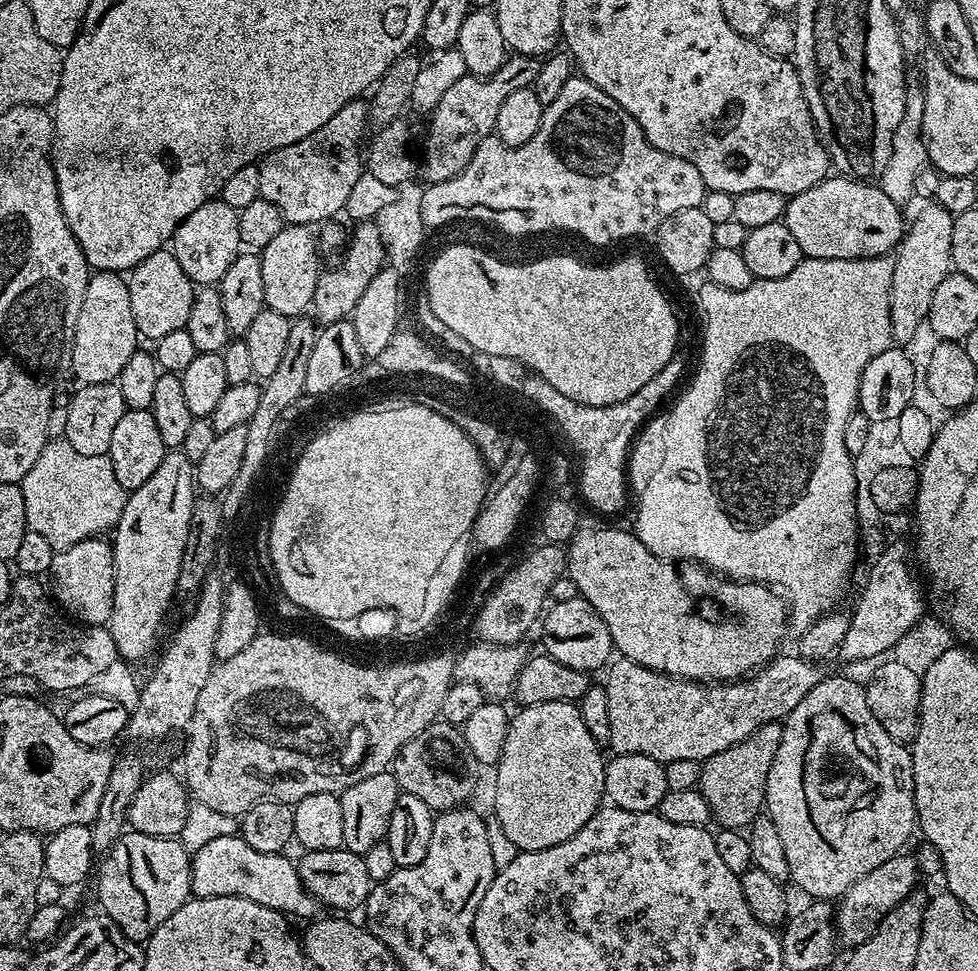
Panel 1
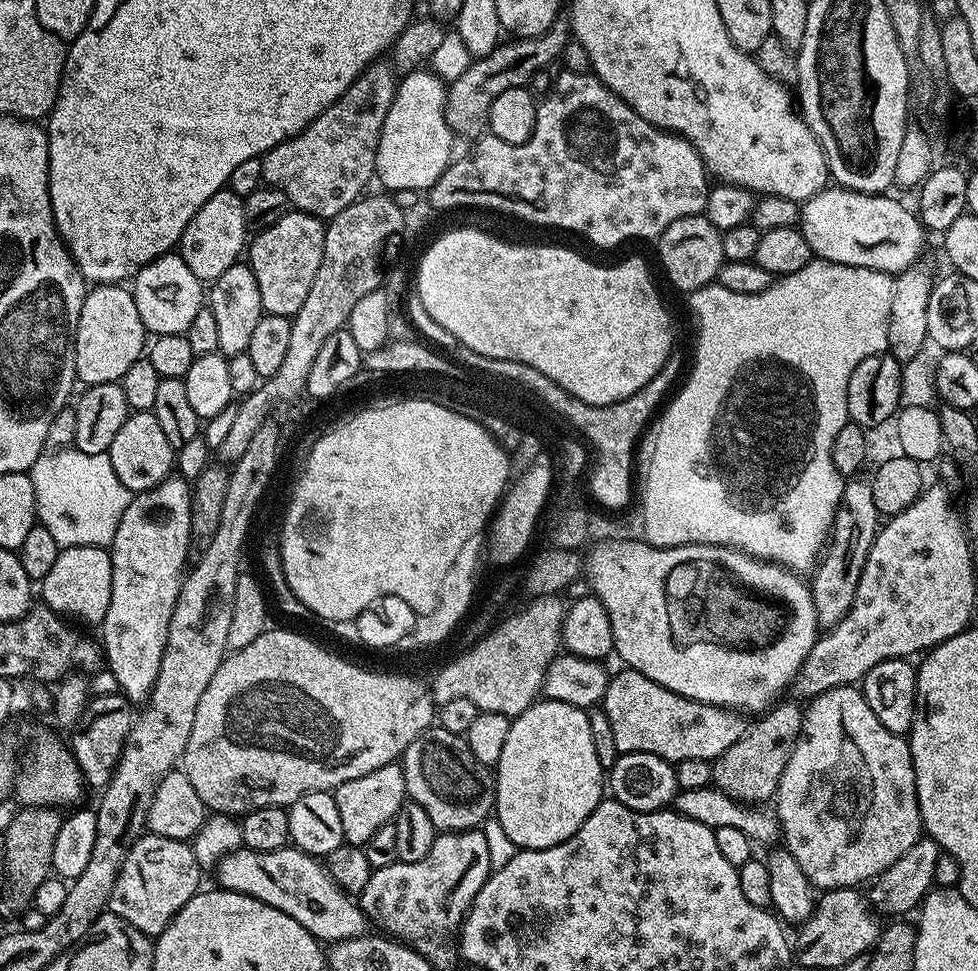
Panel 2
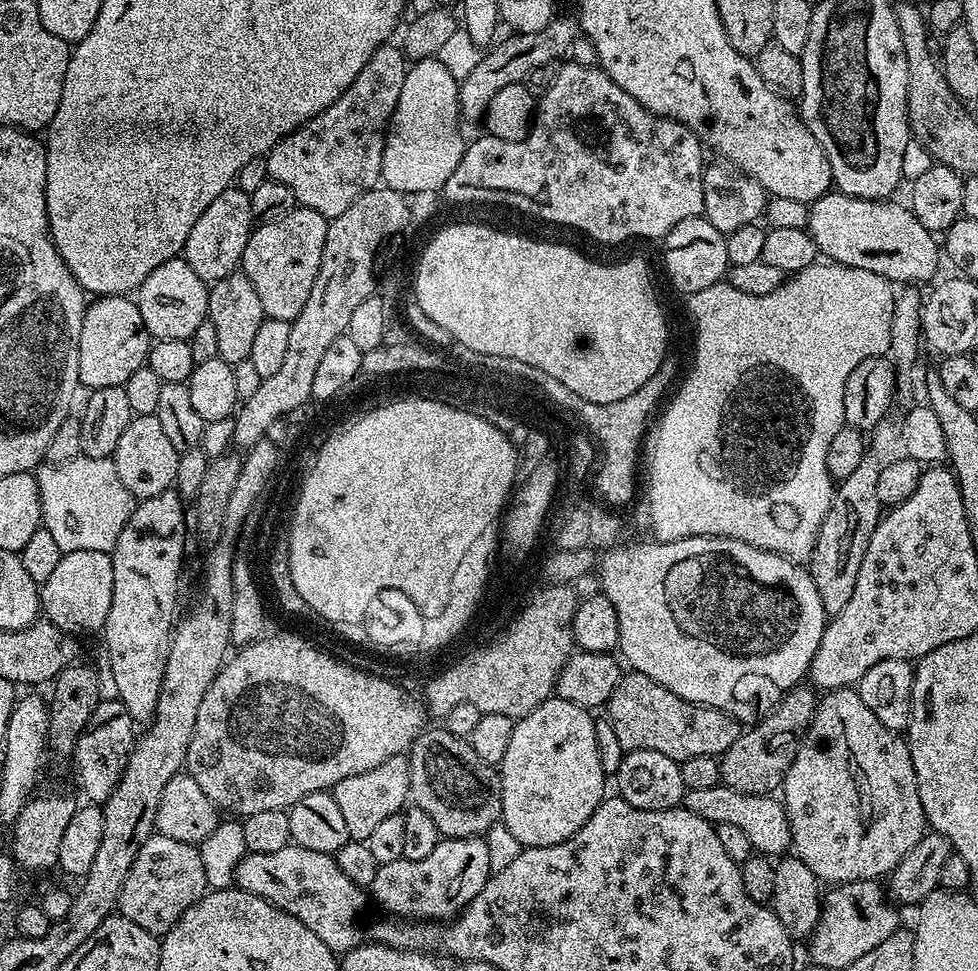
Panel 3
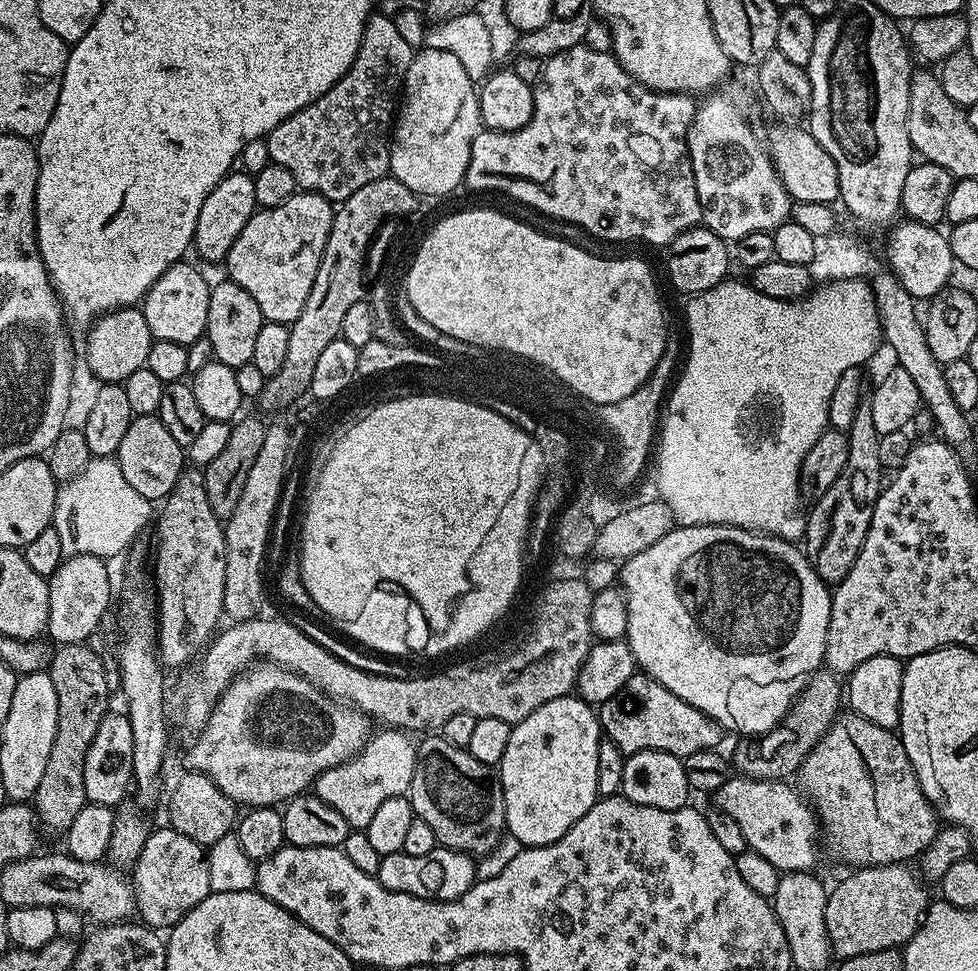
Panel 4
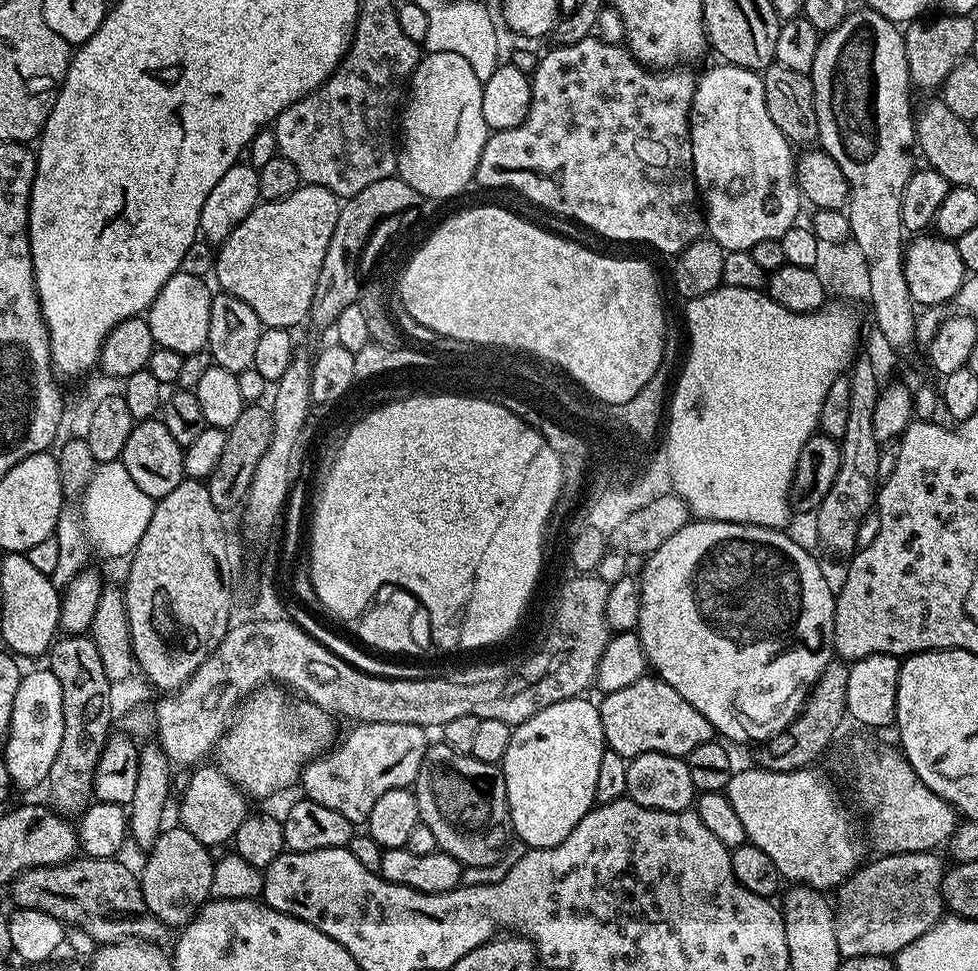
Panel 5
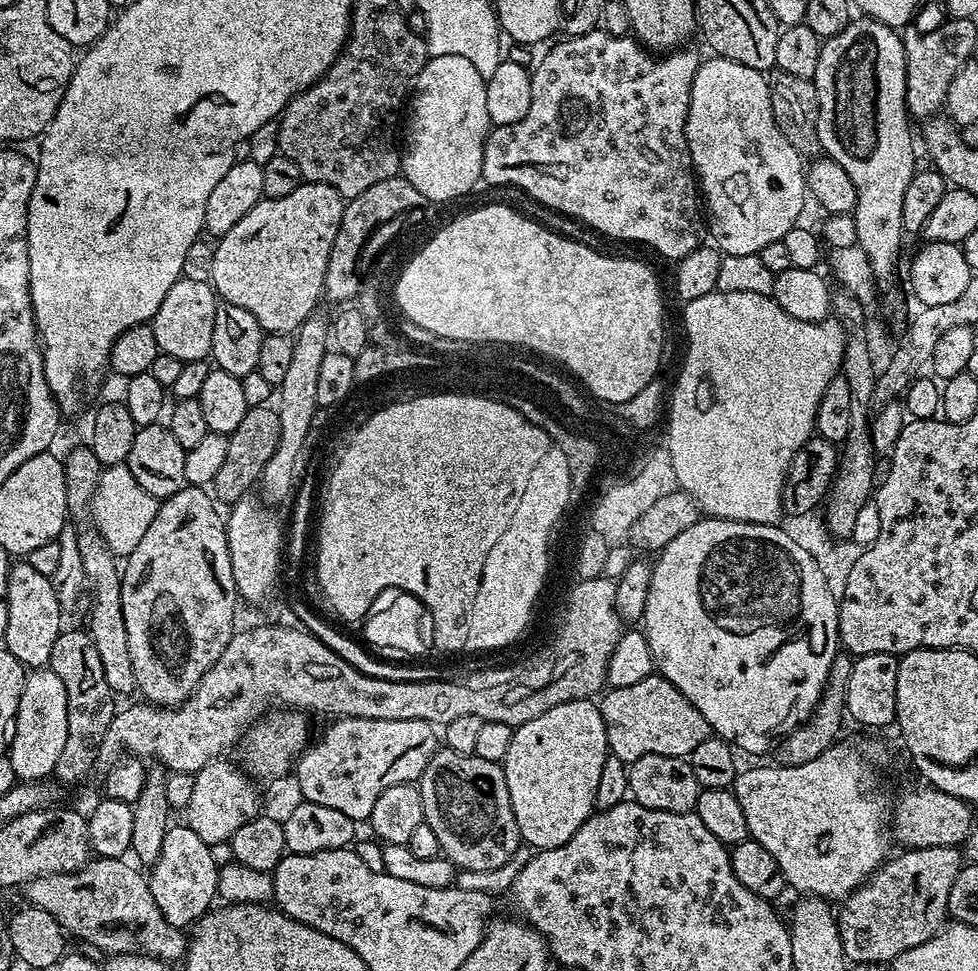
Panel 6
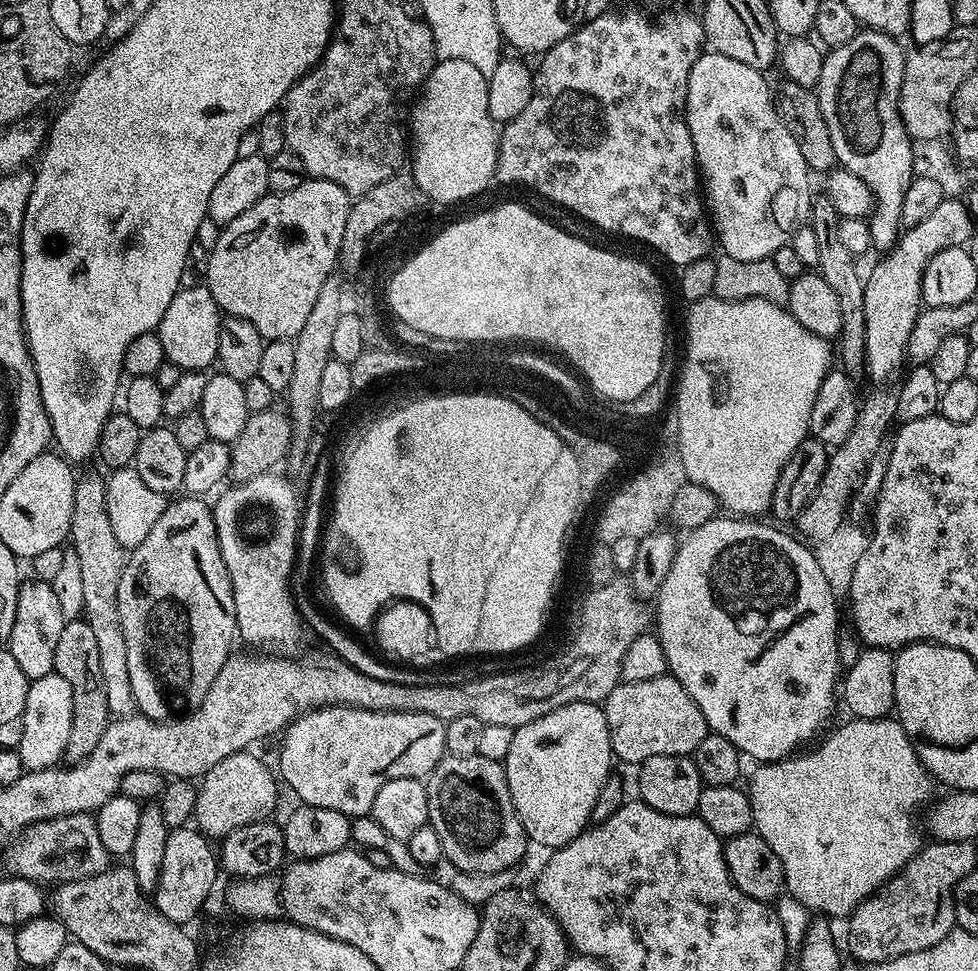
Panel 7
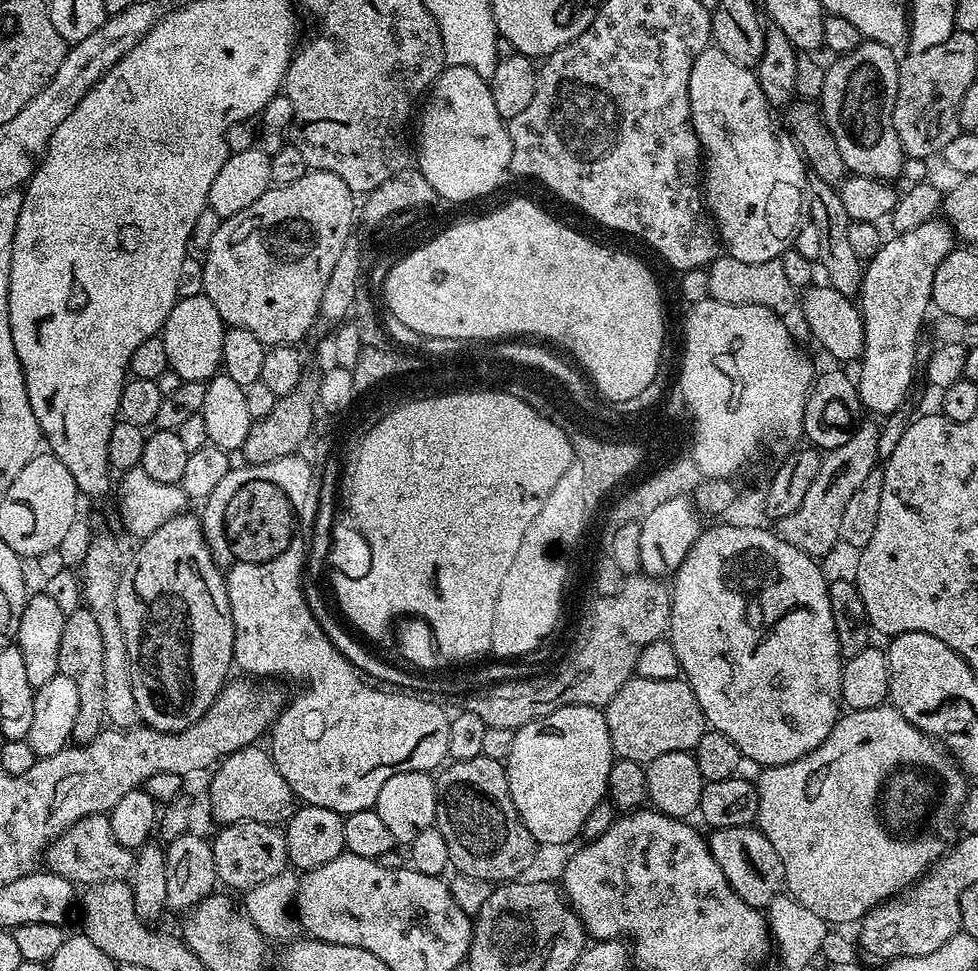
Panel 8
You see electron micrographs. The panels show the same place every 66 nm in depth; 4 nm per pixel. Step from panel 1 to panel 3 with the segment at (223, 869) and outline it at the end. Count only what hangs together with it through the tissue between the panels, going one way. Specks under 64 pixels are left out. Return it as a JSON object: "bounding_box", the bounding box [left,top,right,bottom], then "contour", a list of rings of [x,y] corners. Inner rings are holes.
{"bounding_box":[234,842,370,954],"contour":[[[291,842],[282,850],[274,850],[274,854],[249,852],[238,862],[234,884],[244,893],[261,896],[266,902],[286,910],[286,914],[298,918],[302,926],[310,926],[337,954],[365,943],[364,911],[370,905],[369,897],[365,889],[342,874],[335,855],[306,850]]]}

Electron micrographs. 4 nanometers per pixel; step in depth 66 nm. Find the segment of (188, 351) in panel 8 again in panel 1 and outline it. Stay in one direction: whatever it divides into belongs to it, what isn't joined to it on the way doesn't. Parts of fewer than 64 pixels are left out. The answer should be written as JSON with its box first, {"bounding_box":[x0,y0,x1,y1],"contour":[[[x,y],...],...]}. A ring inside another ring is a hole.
{"bounding_box":[127,250,197,342],"contour":[[[161,250],[150,254],[136,268],[127,273],[130,290],[130,310],[134,310],[136,331],[148,342],[162,338],[162,334],[171,334],[173,330],[187,328],[190,318],[190,306],[194,302],[197,289],[194,287],[186,270],[178,266],[178,258],[174,258],[171,250]]]}

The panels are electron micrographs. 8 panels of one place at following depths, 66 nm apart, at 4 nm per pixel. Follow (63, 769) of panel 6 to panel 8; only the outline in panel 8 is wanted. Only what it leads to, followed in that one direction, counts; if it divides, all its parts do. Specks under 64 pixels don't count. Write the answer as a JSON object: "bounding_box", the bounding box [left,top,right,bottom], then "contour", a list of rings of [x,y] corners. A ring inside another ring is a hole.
{"bounding_box":[58,606,108,746],"contour":[[[87,606],[67,613],[62,626],[62,642],[58,642],[59,673],[70,678],[78,689],[78,714],[75,715],[71,736],[71,743],[76,746],[88,744],[106,727],[105,716],[108,710],[105,685],[106,665],[100,622],[101,620],[94,618],[94,614],[90,614]]]}

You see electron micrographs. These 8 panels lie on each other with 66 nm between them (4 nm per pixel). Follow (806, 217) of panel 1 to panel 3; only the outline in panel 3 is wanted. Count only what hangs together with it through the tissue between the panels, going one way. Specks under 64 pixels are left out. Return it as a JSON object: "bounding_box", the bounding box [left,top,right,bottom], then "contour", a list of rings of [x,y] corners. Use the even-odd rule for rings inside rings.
{"bounding_box":[806,190,942,282],"contour":[[[830,190],[822,198],[812,201],[808,209],[808,224],[806,231],[811,234],[816,243],[816,251],[821,257],[827,258],[829,261],[837,264],[844,264],[847,268],[857,268],[858,270],[870,270],[879,276],[885,276],[889,282],[897,282],[896,280],[928,280],[936,272],[940,260],[942,264],[942,248],[938,243],[937,237],[926,230],[926,226],[922,226],[922,222],[918,222],[918,218],[912,213],[911,207],[900,204],[892,204],[891,199],[887,200],[863,200],[862,198],[854,198],[848,196],[845,192],[839,190]]]}

